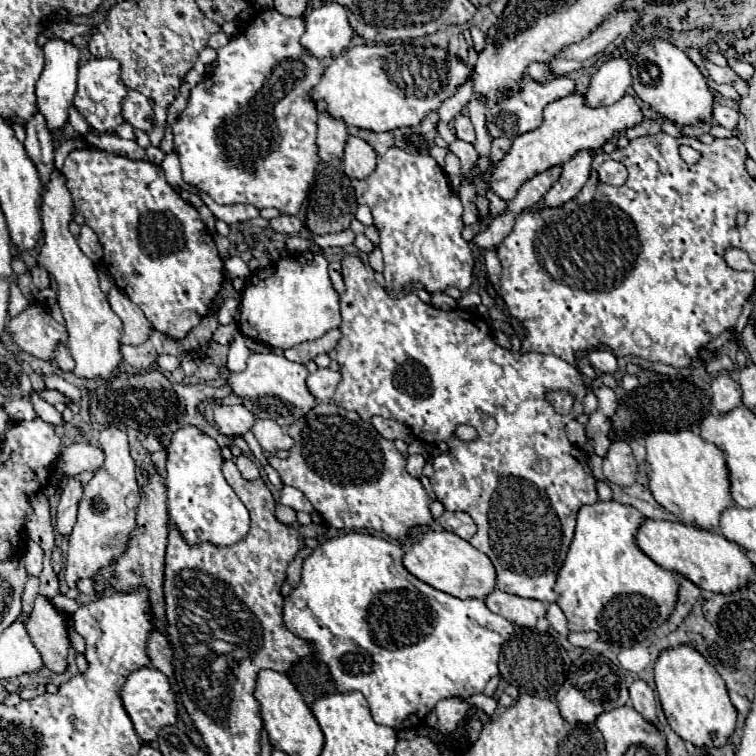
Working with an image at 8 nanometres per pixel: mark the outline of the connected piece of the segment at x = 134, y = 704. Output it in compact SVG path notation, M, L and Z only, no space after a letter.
M143 667L139 671L133 671L123 689L119 691L119 697L123 701L123 707L135 727L135 733L139 735L139 739L143 741L143 745L155 741L159 737L159 729L163 729L163 725L175 725L177 723L177 697L171 689L171 683L167 679L167 675L163 675L157 669L151 667Z

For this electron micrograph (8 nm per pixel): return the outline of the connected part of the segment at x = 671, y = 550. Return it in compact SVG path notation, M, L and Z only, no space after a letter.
M645 519L635 535L635 543L659 567L687 577L689 581L699 585L699 589L711 593L731 593L755 579L753 563L743 555L737 543L727 541L723 535L717 535L713 531L685 525L681 521Z

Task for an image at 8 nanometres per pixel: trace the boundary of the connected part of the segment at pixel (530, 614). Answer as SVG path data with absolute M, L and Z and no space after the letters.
M493 589L485 597L485 605L489 611L505 617L507 621L519 625L519 627L535 627L537 619L545 615L545 603L537 599L523 599L517 595L503 593L499 589Z

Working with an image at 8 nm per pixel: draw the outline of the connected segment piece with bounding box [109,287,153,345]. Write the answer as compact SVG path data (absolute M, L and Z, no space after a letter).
M111 287L109 305L117 313L117 317L123 321L121 343L141 345L141 343L145 343L149 339L149 335L153 331L151 323L145 319L143 311L135 303L131 303L129 297L121 289Z

